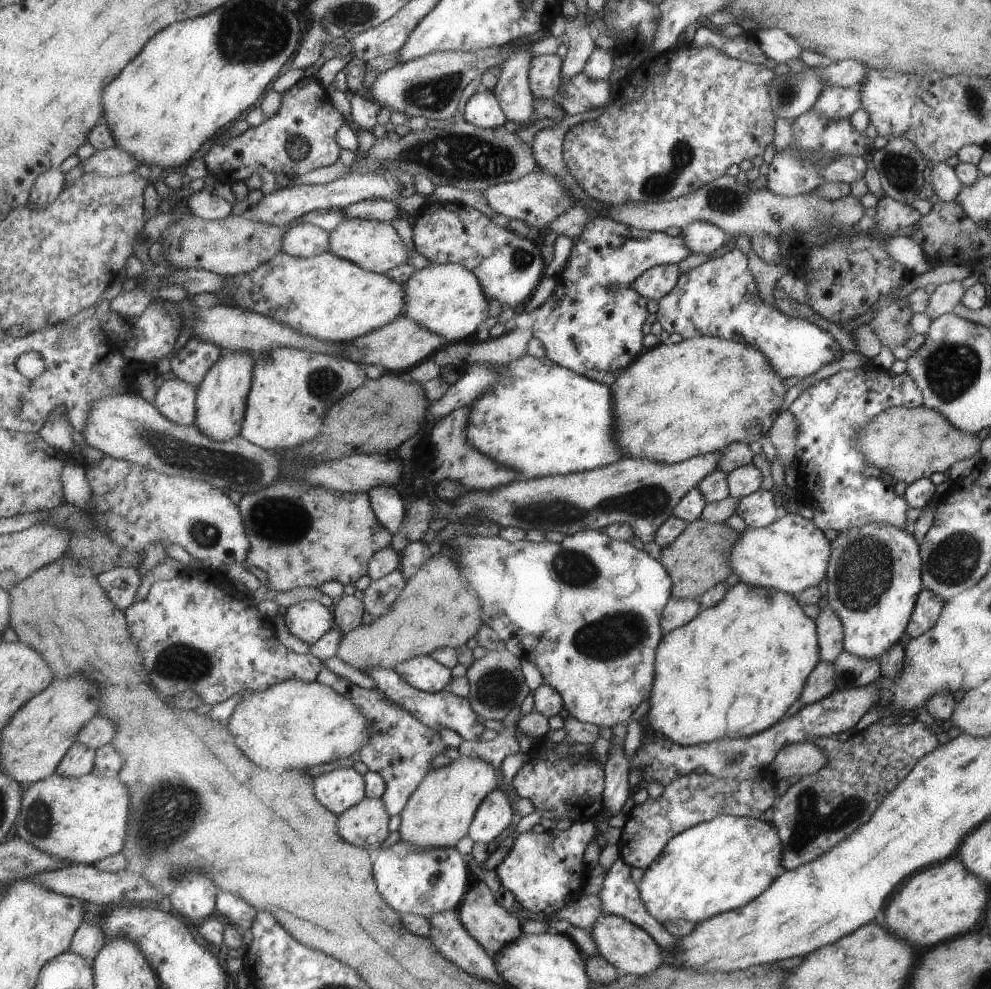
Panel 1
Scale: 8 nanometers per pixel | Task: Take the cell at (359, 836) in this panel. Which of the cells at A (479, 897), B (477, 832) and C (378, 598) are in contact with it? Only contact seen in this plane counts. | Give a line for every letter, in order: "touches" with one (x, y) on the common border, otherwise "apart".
A: apart
B: apart
C: apart

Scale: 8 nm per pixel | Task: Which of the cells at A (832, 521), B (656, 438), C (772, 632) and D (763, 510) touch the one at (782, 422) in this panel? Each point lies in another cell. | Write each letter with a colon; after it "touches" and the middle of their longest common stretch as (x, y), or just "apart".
A: touches (795, 433)
B: touches (773, 422)
C: apart
D: apart

